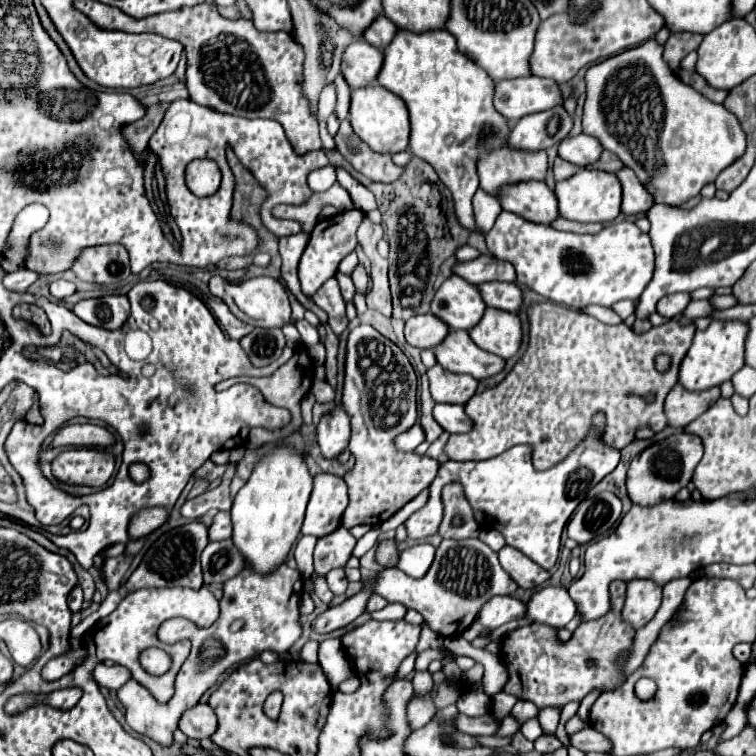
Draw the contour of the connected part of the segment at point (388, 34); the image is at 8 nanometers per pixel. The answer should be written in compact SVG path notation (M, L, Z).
M379 15L379 17L371 23L371 27L367 27L367 29L363 31L363 39L365 39L367 43L371 43L373 47L377 47L377 49L385 49L385 47L391 43L391 39L395 37L395 33L397 33L395 23L391 23L385 15Z

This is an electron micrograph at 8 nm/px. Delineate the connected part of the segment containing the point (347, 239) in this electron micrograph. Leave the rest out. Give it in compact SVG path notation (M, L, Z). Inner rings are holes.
M359 209L340 212L331 219L319 219L311 239L307 243L307 249L299 261L299 279L301 279L301 289L307 297L311 297L327 279L331 279L337 273L339 261L349 255L357 247L357 227L363 219L363 213Z

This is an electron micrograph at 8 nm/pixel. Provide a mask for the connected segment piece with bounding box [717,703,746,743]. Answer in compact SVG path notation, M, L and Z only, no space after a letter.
M735 703L729 711L729 715L725 717L725 725L727 729L721 733L721 737L717 739L717 743L733 739L735 735L739 735L743 731L746 723L746 710L742 705Z

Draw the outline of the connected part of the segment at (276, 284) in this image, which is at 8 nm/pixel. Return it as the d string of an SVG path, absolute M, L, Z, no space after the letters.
M213 275L209 281L209 291L215 297L223 299L235 317L239 317L241 321L254 327L282 328L291 319L289 295L287 295L285 287L281 285L281 281L277 281L273 277L253 277L253 279L247 279L241 283L229 283L223 277Z

